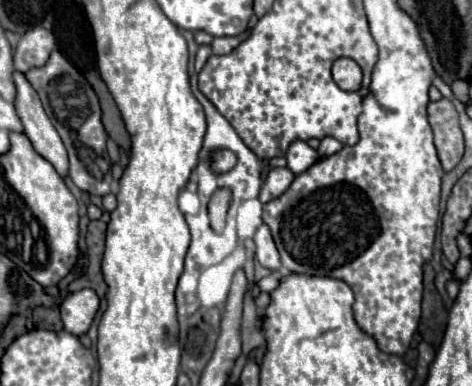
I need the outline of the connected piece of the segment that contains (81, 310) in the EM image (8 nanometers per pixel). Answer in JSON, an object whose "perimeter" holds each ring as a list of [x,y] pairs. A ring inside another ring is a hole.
{"perimeter":[[[90,288],[70,294],[60,304],[60,316],[64,322],[64,330],[74,336],[86,334],[94,320],[94,314],[98,312],[98,306],[100,306],[100,300],[98,300],[96,292]]]}

